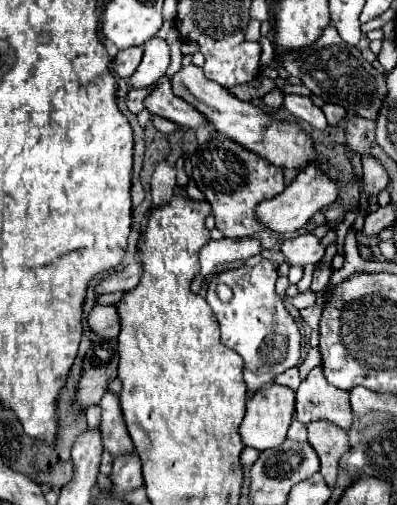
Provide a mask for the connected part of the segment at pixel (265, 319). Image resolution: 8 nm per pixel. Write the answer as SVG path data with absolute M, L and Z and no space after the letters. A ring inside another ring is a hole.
M262 260L254 268L236 268L230 272L224 272L216 276L210 286L208 286L208 304L214 310L218 322L220 322L220 332L222 332L222 342L238 352L244 360L244 380L248 390L260 390L262 386L268 386L274 382L278 374L284 370L298 366L300 364L300 330L294 324L292 316L288 314L282 298L276 294L274 284L276 284L276 270L270 260ZM216 284L226 284L232 290L232 300L228 304L220 302L216 294Z

